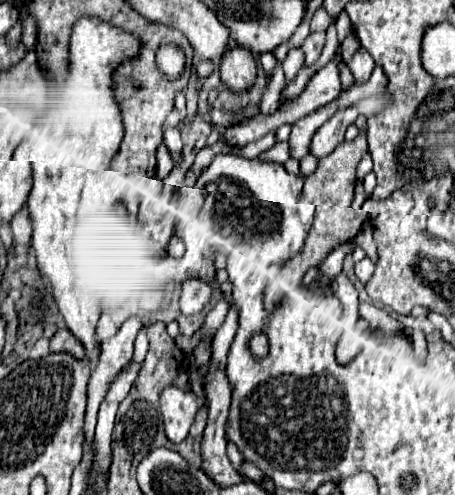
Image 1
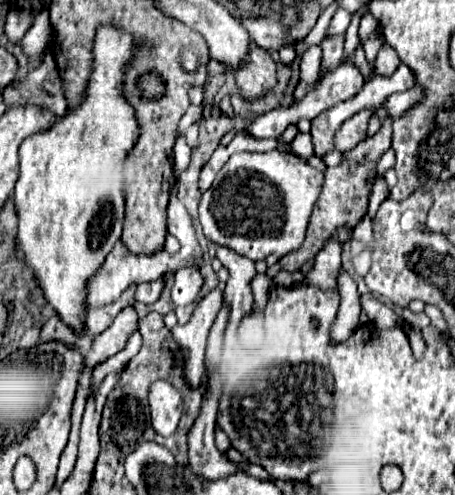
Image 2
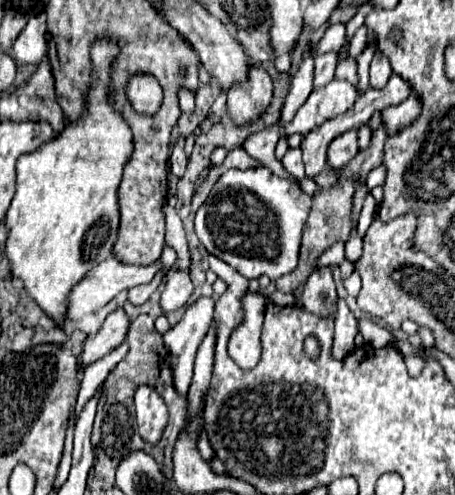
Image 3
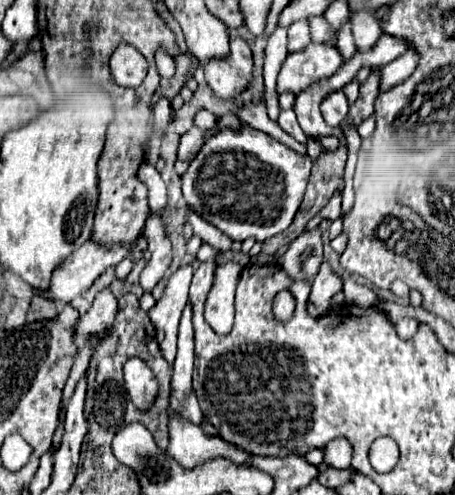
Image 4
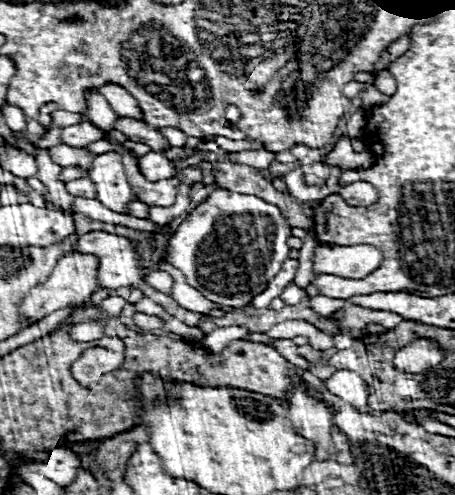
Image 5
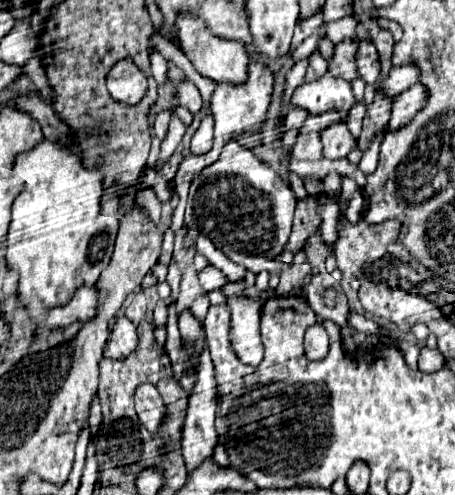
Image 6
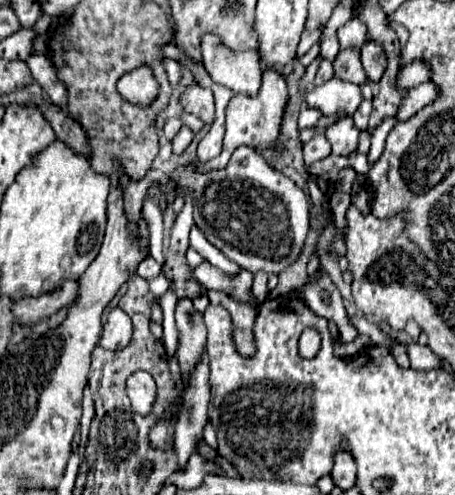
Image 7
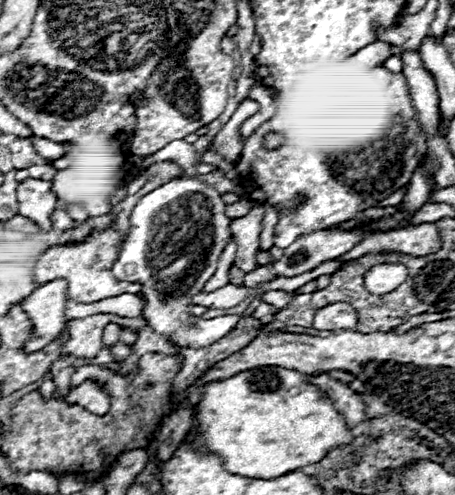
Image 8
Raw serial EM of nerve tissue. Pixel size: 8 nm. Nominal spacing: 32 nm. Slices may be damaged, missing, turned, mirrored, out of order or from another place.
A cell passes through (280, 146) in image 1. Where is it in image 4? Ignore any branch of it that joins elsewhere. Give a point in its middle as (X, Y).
(289, 124)

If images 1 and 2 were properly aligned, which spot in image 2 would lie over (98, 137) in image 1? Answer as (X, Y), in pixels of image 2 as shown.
(115, 137)

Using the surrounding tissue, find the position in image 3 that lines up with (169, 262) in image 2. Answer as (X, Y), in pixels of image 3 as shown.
(163, 270)

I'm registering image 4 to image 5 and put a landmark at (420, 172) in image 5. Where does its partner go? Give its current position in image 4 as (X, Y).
(313, 364)

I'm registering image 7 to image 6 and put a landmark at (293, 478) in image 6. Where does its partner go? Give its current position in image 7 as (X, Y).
(277, 473)

